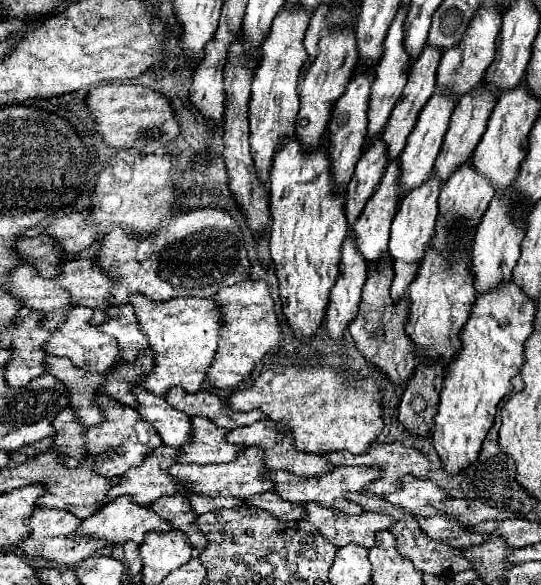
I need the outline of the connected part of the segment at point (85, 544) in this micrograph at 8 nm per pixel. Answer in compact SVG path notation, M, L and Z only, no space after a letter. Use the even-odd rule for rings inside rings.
M35 509L33 515L29 517L29 523L25 525L29 527L29 535L21 543L17 543L17 547L25 557L41 557L57 565L77 565L81 563L81 559L91 557L95 551L109 547L107 541L93 541L93 539L81 539L81 537L67 539L65 535L73 533L81 525L81 519L77 519L73 513L63 509Z

